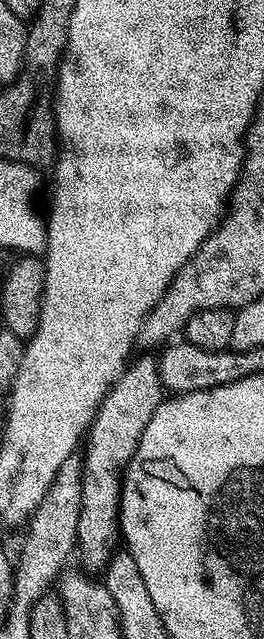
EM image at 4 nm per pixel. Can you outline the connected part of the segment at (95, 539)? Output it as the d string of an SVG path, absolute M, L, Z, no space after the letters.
M141 354L141 357L135 360L126 367L121 377L111 385L109 392L102 398L93 423L89 425L88 433L83 440L85 452L83 451L81 456L81 505L76 551L79 556L81 552L80 567L89 574L97 574L104 570L109 565L114 552L118 551L121 540L121 477L126 475L131 458L137 452L139 438L143 438L143 430L147 430L147 422L151 422L151 414L155 414L163 399L157 356Z

